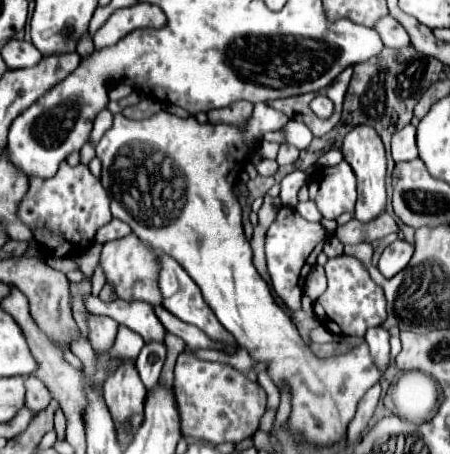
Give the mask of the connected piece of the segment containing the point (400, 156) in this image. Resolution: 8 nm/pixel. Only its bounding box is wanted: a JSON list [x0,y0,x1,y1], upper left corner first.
[391,125,417,161]

